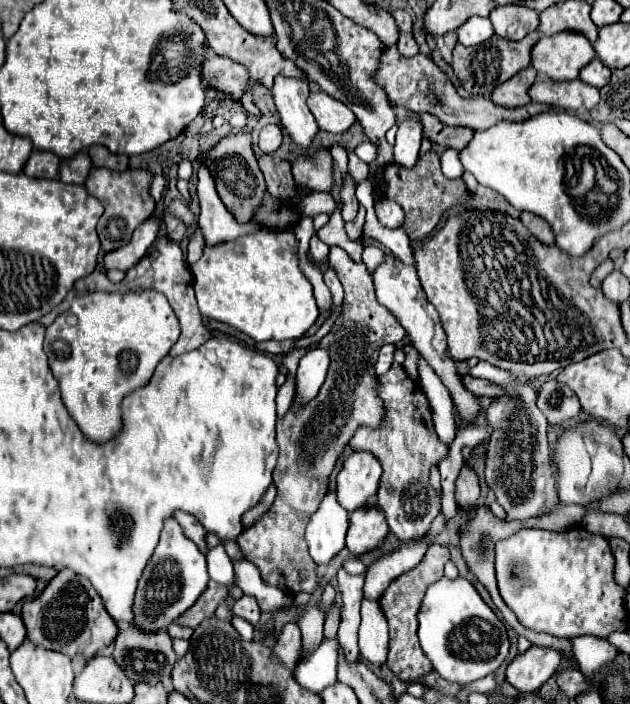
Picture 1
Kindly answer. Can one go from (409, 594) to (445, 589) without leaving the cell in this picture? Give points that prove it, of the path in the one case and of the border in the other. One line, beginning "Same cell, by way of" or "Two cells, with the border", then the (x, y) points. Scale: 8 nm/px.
Two cells, with the border (432, 670), (431, 661), (425, 655), (419, 641), (418, 614), (427, 589), (444, 577)

